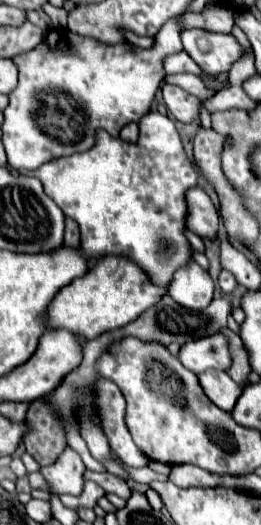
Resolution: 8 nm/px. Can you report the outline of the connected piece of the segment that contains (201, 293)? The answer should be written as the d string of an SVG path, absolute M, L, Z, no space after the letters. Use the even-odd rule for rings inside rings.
M190 262L186 268L180 268L170 286L168 294L184 308L204 310L212 302L214 282L206 270L202 270L196 262Z

